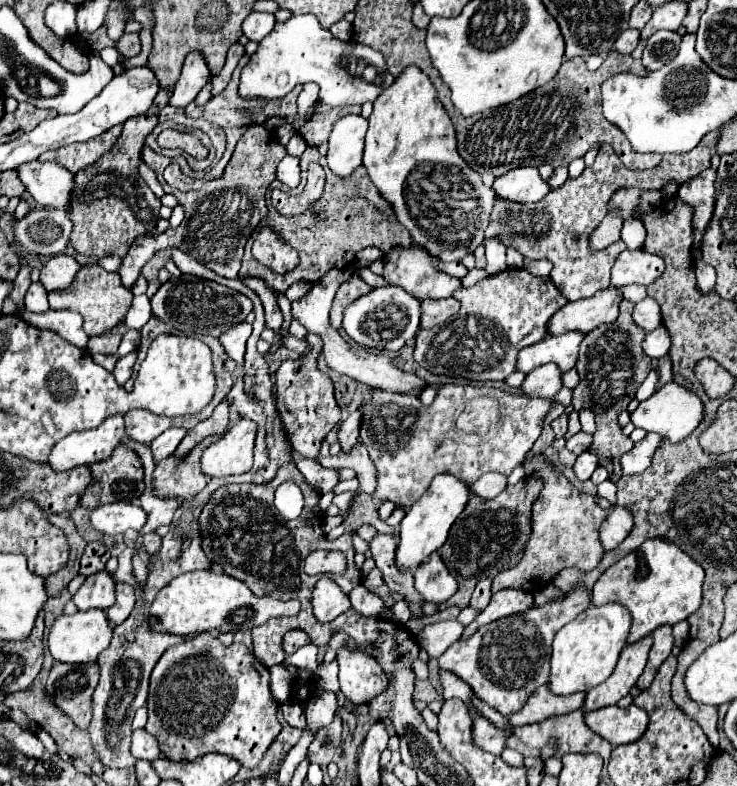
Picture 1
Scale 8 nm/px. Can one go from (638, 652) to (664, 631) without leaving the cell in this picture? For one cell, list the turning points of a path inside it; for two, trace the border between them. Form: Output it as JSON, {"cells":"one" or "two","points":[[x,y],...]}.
{"cells":"two","points":[[636,685],[638,678],[640,678],[640,676],[644,673],[649,658],[649,653],[653,644],[651,635]]}

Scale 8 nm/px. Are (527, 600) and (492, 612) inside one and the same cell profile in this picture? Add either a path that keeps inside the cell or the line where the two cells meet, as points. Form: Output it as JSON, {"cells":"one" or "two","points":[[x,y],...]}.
{"cells":"one","points":[[510,606]]}

